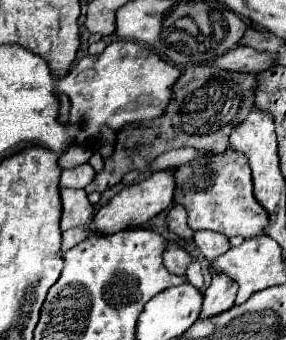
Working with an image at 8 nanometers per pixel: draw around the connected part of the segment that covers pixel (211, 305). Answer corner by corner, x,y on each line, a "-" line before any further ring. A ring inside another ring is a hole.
215,275
211,279
211,285
205,291
203,311
201,311
199,319
211,319
211,317
231,309
235,295
237,295
237,283
233,283
225,275

